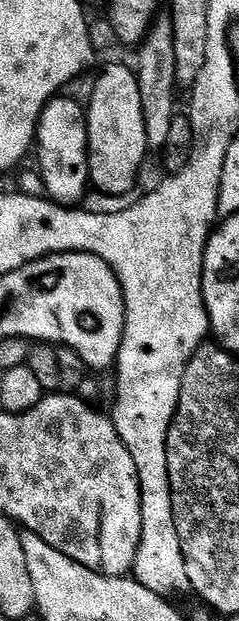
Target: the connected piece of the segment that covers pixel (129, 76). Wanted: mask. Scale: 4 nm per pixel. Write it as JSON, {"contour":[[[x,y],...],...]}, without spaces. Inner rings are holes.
{"contour":[[[110,65],[94,81],[94,90],[90,93],[90,106],[85,106],[87,131],[87,163],[89,165],[89,184],[102,193],[111,193],[114,197],[122,197],[138,181],[138,172],[142,169],[142,160],[148,154],[146,128],[138,74],[126,65]]]}

